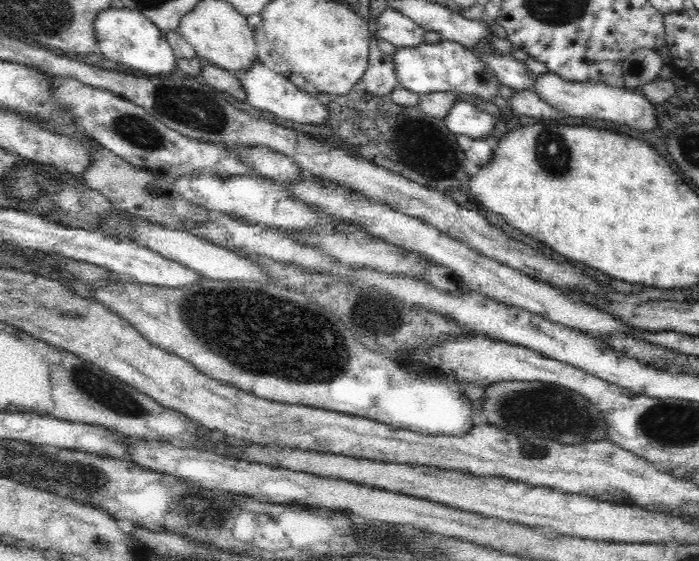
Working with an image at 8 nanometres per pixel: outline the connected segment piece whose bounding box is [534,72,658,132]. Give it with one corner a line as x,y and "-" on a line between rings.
546,72
536,78
534,92
546,100
546,104
562,110
566,116
576,118
594,118
594,120
606,120
610,124
624,124
634,130
654,130
658,128
656,122
656,106
648,102
642,94
628,88
612,88
604,82
568,82
562,76
554,72

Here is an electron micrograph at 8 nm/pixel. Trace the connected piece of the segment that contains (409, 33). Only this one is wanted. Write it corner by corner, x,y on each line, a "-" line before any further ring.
384,10
378,20
378,38
394,44
396,48
416,48
424,44
426,28
418,26
414,20
404,16
398,10

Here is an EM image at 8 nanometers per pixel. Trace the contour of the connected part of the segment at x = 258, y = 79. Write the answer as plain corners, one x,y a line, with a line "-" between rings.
256,60
238,80
246,92
246,102
262,112
270,112
282,120
294,120
298,124
322,124
326,120
326,106
316,96
300,90
288,76
276,74
260,60

